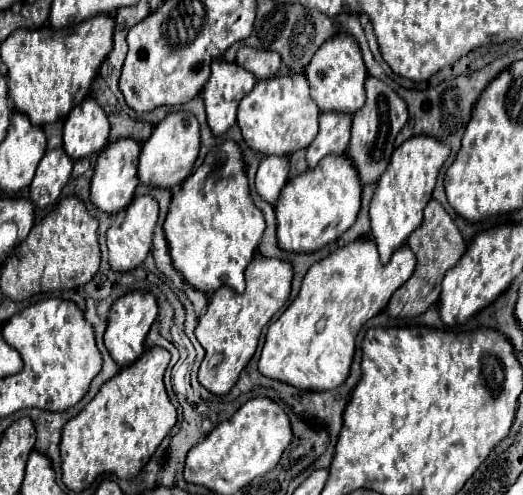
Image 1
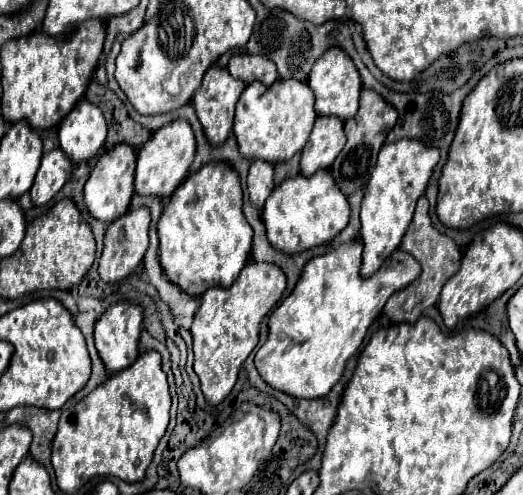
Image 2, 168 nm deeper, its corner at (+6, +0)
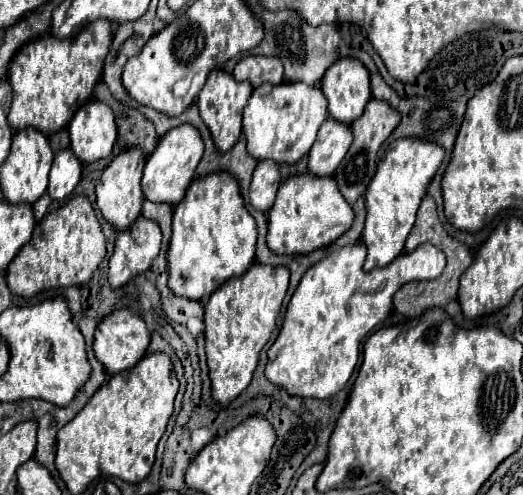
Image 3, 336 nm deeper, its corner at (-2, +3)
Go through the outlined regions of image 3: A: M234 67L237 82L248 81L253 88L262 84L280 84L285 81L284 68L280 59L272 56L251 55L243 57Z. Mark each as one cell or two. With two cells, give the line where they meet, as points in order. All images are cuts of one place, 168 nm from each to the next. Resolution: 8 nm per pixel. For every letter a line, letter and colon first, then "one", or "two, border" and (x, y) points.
A: one

